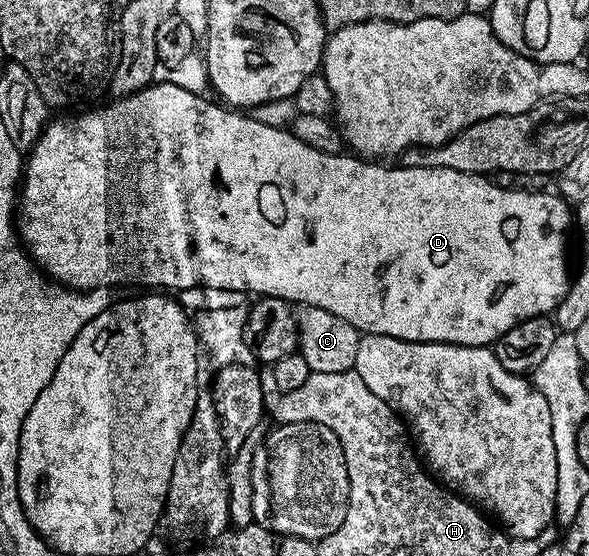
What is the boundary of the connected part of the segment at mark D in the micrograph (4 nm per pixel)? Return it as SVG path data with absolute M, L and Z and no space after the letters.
M160 81L148 85L145 89L138 89L136 93L131 93L128 97L119 97L112 105L107 105L104 109L88 108L86 111L76 112L79 113L76 117L59 115L56 116L59 117L56 121L55 118L48 120L39 140L35 142L35 146L25 157L21 188L17 194L17 232L23 248L38 262L50 280L65 285L69 289L80 291L105 289L116 287L115 285L147 285L143 287L151 291L175 291L171 289L199 289L204 285L207 289L228 289L231 293L255 293L254 295L259 297L280 297L296 306L321 307L321 311L333 311L333 315L345 319L345 323L353 323L353 327L363 335L372 333L373 335L389 335L406 341L436 341L442 345L477 345L480 347L494 346L495 342L501 339L501 335L505 335L505 331L512 329L519 321L554 314L560 303L566 299L567 291L573 280L573 273L572 270L571 273L567 270L567 257L563 252L567 249L567 232L573 229L573 209L559 193L545 195L529 191L513 191L495 184L490 176L482 173L453 171L449 167L409 167L402 163L380 163L375 159L364 159L358 155L348 155L346 152L317 151L317 147L309 147L309 143L301 143L301 139L297 139L297 135L291 132L290 128L259 123L256 119L249 117L246 112L236 111L215 99L213 101L206 101L206 99L206 96L185 91L185 88L171 81Z

